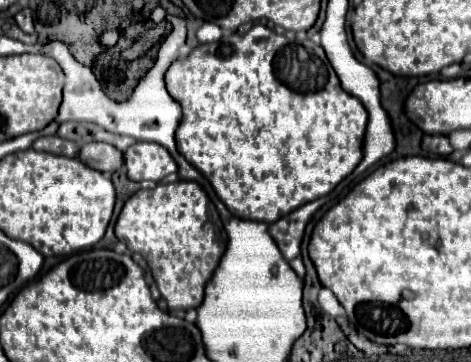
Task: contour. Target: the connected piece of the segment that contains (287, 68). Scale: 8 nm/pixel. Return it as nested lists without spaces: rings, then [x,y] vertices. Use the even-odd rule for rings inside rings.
[[[256,24],[244,34],[228,34],[228,36],[222,36],[218,42],[200,44],[198,48],[194,48],[190,52],[188,58],[172,62],[164,80],[166,80],[168,92],[182,106],[182,112],[184,112],[184,120],[180,122],[180,126],[176,130],[176,144],[178,144],[180,154],[186,160],[190,160],[190,164],[194,168],[198,168],[210,180],[212,188],[216,190],[218,198],[226,204],[226,208],[234,216],[240,216],[244,220],[260,220],[260,222],[272,224],[272,222],[288,216],[302,204],[330,194],[346,176],[352,174],[352,170],[360,164],[360,160],[364,156],[362,146],[364,146],[364,134],[366,134],[366,124],[368,124],[366,108],[360,104],[358,98],[354,98],[342,90],[340,80],[338,80],[332,64],[328,62],[324,48],[314,44],[308,38],[304,38],[302,42],[296,42],[294,38],[288,38],[284,34],[276,34],[268,26]]]

